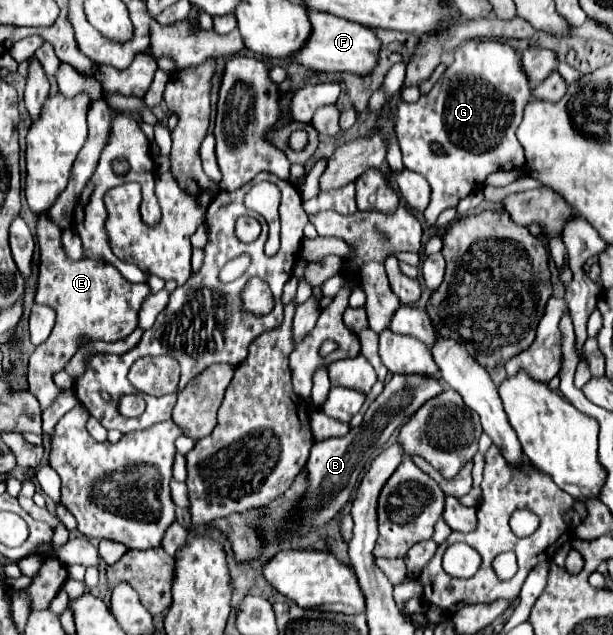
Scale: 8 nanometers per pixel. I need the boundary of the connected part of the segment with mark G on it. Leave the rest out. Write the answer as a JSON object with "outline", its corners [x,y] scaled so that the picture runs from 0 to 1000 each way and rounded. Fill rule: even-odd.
{"outline":[[[772,61],[755,66],[755,69],[746,76],[739,101],[729,107],[726,120],[710,132],[710,139],[706,139],[697,151],[687,151],[687,154],[684,154],[680,161],[674,161],[674,164],[667,164],[667,161],[654,161],[654,164],[651,164],[644,208],[648,208],[651,233],[654,233],[654,239],[657,239],[657,258],[661,258],[664,268],[674,268],[674,271],[690,274],[690,277],[700,283],[703,299],[706,299],[706,306],[703,306],[703,318],[700,318],[700,324],[697,324],[693,334],[690,334],[690,340],[693,340],[693,353],[697,353],[697,356],[706,356],[710,346],[713,346],[713,340],[716,340],[726,328],[742,328],[746,318],[749,318],[752,312],[765,309],[772,299],[781,299],[781,293],[791,290],[791,283],[794,283],[794,277],[798,277],[801,271],[808,271],[808,268],[834,268],[834,265],[843,265],[843,261],[853,258],[853,230],[847,227],[847,220],[843,220],[843,214],[840,214],[840,205],[843,205],[843,198],[847,198],[850,189],[853,189],[853,170],[863,164],[863,157],[866,157],[866,135],[863,135],[863,123],[860,123],[853,104],[850,104],[850,85],[847,85],[837,72],[821,69],[821,66],[812,63]],[[703,224],[716,224],[716,227],[723,227],[726,243],[719,243],[719,246],[706,243],[706,236],[703,236]]]}

